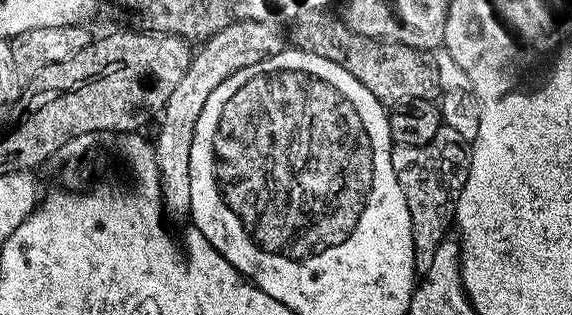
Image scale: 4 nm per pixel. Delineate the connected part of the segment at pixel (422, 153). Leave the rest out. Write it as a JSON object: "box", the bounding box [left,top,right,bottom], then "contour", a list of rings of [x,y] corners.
{"box":[391,126,471,274],"contour":[[[446,126],[439,128],[437,134],[433,134],[433,142],[429,142],[420,148],[392,147],[391,165],[397,174],[397,182],[401,186],[401,194],[405,194],[405,202],[409,206],[409,218],[413,226],[413,246],[415,247],[415,270],[422,274],[429,270],[433,263],[433,257],[437,255],[437,246],[441,246],[443,240],[448,239],[455,219],[455,207],[461,198],[461,190],[465,190],[465,182],[469,178],[469,166],[471,154],[468,141],[457,134],[457,130]]]}

